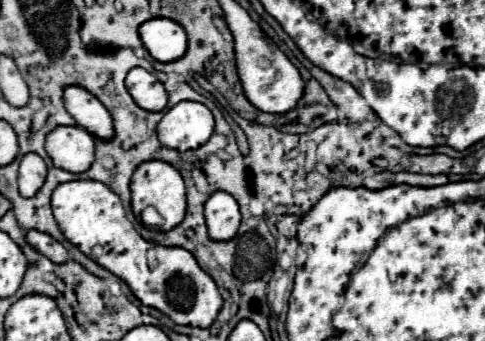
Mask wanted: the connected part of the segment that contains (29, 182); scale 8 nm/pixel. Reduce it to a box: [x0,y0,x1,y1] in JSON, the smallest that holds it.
[18,154,46,198]

